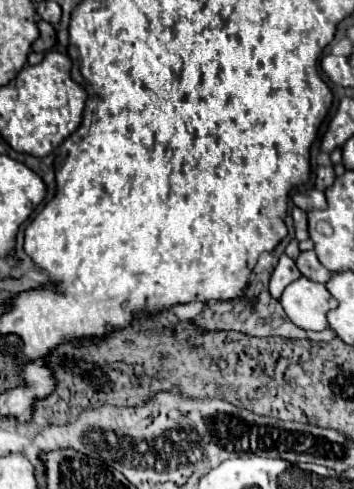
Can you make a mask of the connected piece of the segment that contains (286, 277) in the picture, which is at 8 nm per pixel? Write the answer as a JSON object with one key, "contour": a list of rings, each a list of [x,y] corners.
{"contour":[[[283,253],[283,255],[279,257],[279,263],[277,263],[273,275],[271,275],[271,283],[269,283],[271,295],[273,295],[275,299],[279,299],[281,293],[283,293],[283,289],[285,289],[289,283],[293,283],[295,279],[299,279],[299,277],[301,277],[301,273],[299,273],[295,261]]]}

